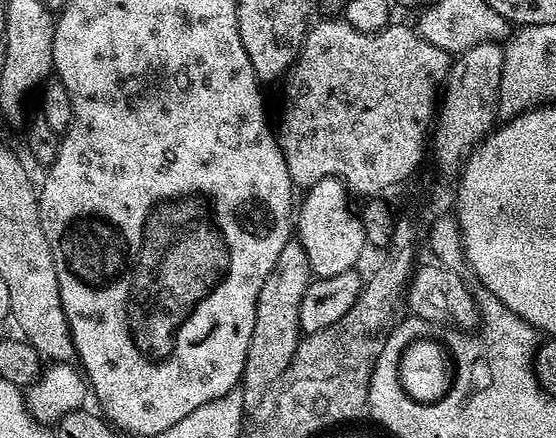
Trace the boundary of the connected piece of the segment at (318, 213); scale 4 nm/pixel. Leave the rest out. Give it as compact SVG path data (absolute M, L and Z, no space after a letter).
M322 176L314 179L308 188L309 193L306 194L305 201L301 204L301 213L298 216L296 213L295 216L295 232L301 245L307 250L307 258L313 267L314 277L334 276L340 272L348 272L356 265L353 263L360 258L361 251L367 248L365 227L361 225L361 217L356 211L353 213L349 209L350 193L347 191L346 185L335 176Z

